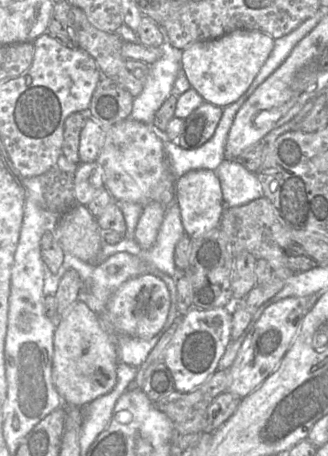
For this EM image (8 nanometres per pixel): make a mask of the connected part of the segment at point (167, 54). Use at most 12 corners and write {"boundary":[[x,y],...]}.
{"boundary":[[166,41],[163,56],[150,65],[129,118],[154,126],[158,109],[171,95],[181,71],[182,50]]}

